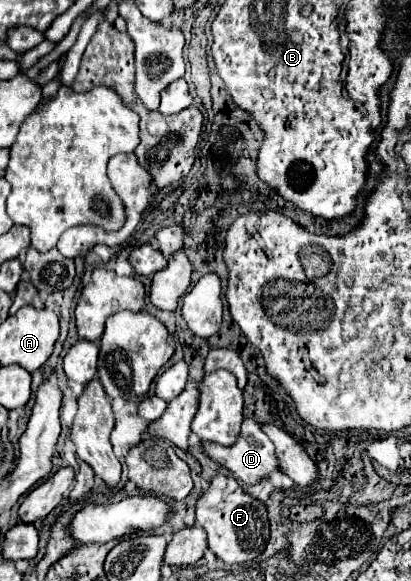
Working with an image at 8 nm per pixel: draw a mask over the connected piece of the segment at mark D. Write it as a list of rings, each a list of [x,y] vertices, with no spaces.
[[[247,417],[241,425],[241,435],[237,439],[235,445],[231,447],[221,447],[217,443],[203,443],[205,447],[205,453],[217,461],[219,465],[227,467],[237,479],[241,479],[245,485],[255,485],[263,479],[267,479],[273,471],[281,471],[279,467],[279,461],[275,457],[275,449],[273,449],[273,443],[271,439],[261,431],[261,423],[255,419],[255,417]]]

